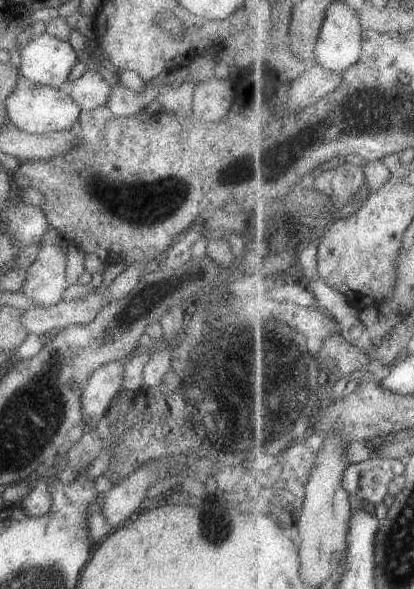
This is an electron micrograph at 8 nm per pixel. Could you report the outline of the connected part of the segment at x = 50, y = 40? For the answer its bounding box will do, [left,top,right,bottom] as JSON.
[18,32,77,88]

